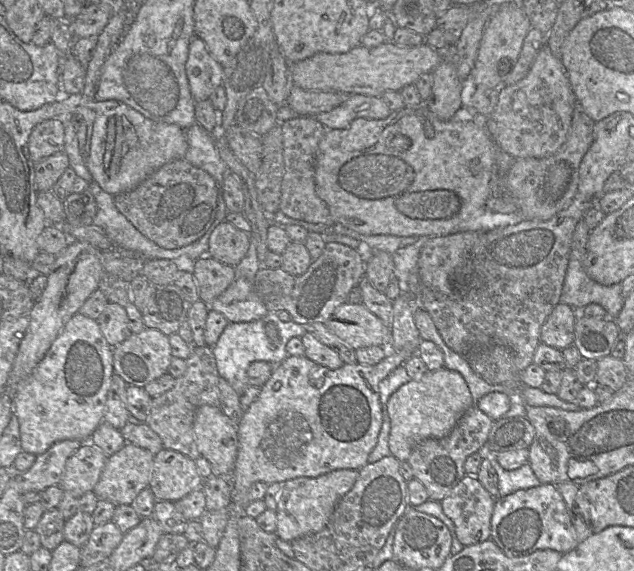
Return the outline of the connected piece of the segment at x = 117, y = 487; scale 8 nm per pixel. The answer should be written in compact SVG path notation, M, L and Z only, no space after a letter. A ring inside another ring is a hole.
M126 443L107 458L99 481L93 489L98 500L117 505L130 505L137 495L149 487L154 454Z

